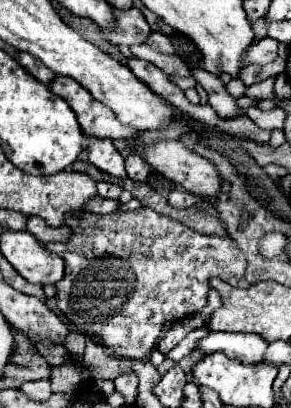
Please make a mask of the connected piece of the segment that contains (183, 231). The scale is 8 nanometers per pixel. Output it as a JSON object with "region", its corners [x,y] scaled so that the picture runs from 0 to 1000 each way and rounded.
{"region":[[[481,510],[433,525],[371,525],[337,539],[357,534],[364,554],[351,554],[351,544],[330,544],[330,559],[323,549],[282,549],[275,520],[234,520],[220,529],[220,549],[247,559],[247,583],[227,598],[158,598],[158,608],[186,623],[206,623],[227,647],[227,672],[192,696],[192,745],[206,765],[254,804],[316,819],[330,833],[364,843],[364,853],[378,853],[399,873],[447,882],[502,877],[529,858],[570,789],[619,784],[632,775],[687,765],[708,750],[722,681],[756,681],[790,701],[818,701],[838,676],[845,627],[784,578],[701,578],[509,510]]]}

